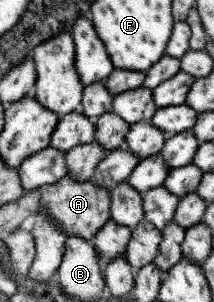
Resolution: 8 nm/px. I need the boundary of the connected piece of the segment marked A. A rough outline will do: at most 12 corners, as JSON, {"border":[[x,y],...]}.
{"border":[[66,175],[40,186],[39,209],[66,238],[90,242],[110,190]]}

